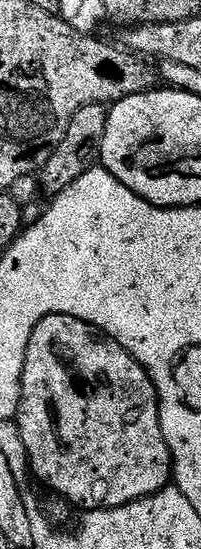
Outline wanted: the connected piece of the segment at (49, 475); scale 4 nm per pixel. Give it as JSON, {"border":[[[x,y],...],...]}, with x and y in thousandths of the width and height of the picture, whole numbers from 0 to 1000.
{"border":[[[244,576],[174,594],[159,601],[159,616],[139,623],[139,638],[119,652],[119,674],[109,676],[109,723],[90,741],[80,774],[90,772],[90,794],[129,814],[129,831],[149,836],[149,852],[169,867],[209,882],[234,882],[269,894],[274,905],[303,907],[373,927],[463,929],[473,925],[592,925],[622,918],[652,918],[682,911],[711,911],[721,903],[751,903],[831,887],[856,874],[856,840],[836,805],[806,789],[796,776],[796,754],[786,752],[786,719],[766,709],[766,698],[746,694],[746,683],[567,619],[512,616],[443,590],[398,587],[398,579],[353,576]]]}

